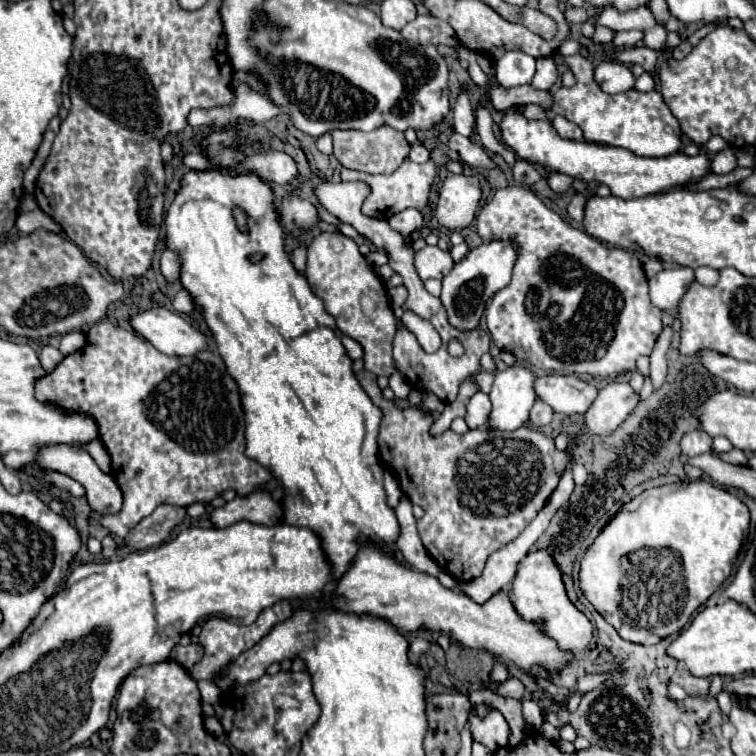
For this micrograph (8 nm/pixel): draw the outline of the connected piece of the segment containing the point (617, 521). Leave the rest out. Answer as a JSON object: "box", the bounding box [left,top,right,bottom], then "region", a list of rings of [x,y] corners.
{"box":[579,479,749,645],"region":[[[705,479],[647,489],[625,503],[587,549],[581,559],[579,587],[587,601],[623,639],[653,645],[653,641],[681,631],[691,621],[693,611],[701,607],[731,575],[747,529],[749,509],[745,503]]]}

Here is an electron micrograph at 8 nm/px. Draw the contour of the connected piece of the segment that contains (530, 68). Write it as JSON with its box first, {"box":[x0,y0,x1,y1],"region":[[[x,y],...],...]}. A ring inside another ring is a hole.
{"box":[495,51,535,87],"region":[[[507,51],[495,63],[495,77],[497,83],[501,83],[503,87],[531,83],[533,75],[535,75],[535,59],[531,55],[525,55],[523,51]]]}

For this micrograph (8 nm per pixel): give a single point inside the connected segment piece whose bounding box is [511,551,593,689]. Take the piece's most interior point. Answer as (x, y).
(539, 597)

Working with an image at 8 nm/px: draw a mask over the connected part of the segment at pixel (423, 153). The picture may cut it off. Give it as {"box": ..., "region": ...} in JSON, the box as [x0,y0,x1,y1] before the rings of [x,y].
{"box":[409,143,429,163],"region":[[[415,143],[415,145],[411,145],[409,159],[415,163],[425,163],[425,161],[429,161],[429,151],[421,143]]]}

